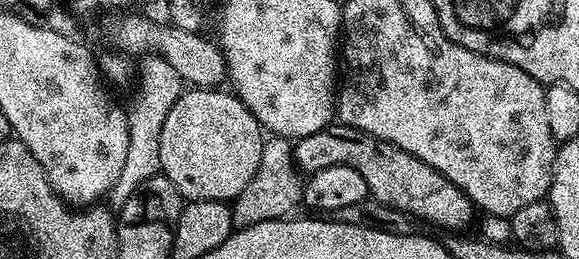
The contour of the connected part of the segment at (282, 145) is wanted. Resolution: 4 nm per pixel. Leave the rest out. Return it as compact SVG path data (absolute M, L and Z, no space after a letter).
M268 135L263 142L261 162L257 166L257 174L253 174L249 186L245 186L245 190L241 190L241 194L236 196L230 205L232 225L236 229L248 228L249 226L257 226L261 222L290 217L294 213L291 211L297 206L300 207L303 198L303 185L304 181L301 179L301 173L295 166L295 149L292 141L283 136Z

